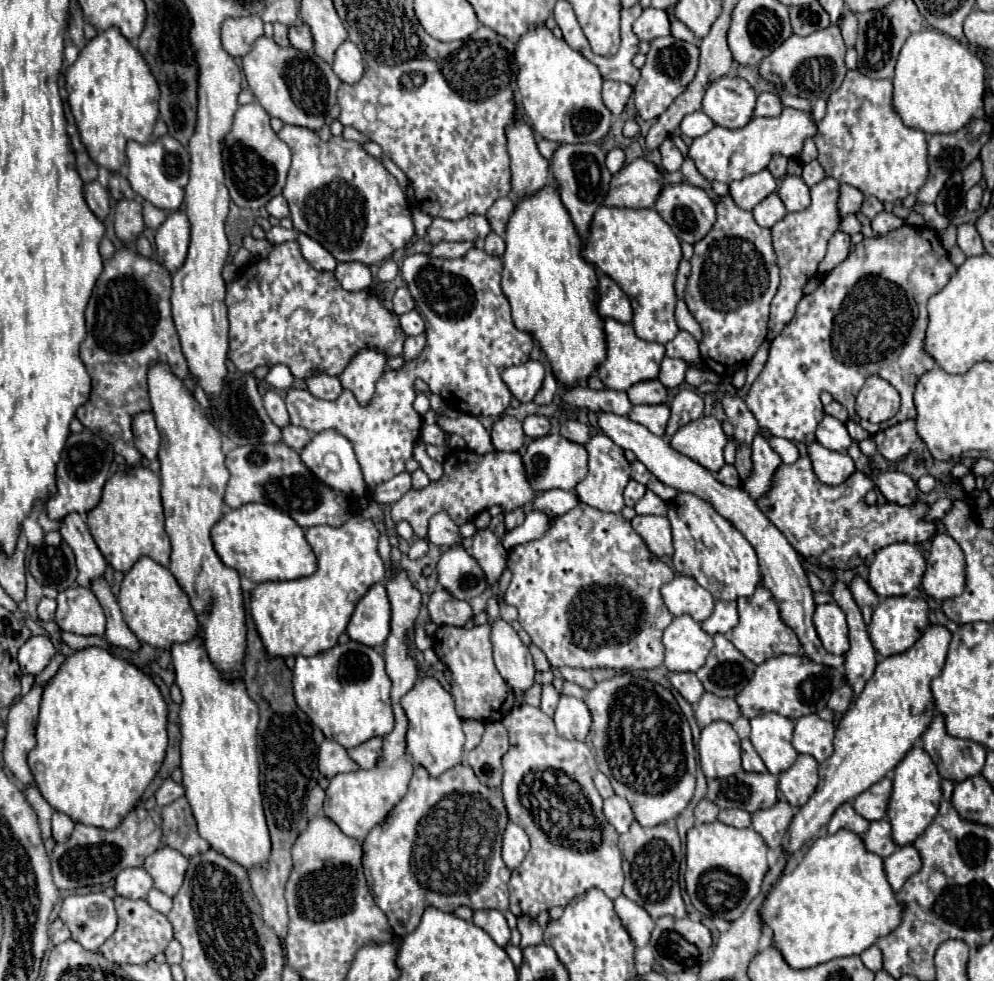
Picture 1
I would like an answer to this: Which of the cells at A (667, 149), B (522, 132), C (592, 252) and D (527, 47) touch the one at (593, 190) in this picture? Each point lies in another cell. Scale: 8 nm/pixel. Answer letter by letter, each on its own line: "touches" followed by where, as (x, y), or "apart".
A: apart
B: touches (549, 170)
C: touches (591, 221)
D: touches (580, 142)

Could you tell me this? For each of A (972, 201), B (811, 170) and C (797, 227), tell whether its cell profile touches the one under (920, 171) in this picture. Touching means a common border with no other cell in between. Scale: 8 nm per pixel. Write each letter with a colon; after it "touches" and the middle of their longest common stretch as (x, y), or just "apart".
A: apart
B: touches (822, 166)
C: touches (835, 179)

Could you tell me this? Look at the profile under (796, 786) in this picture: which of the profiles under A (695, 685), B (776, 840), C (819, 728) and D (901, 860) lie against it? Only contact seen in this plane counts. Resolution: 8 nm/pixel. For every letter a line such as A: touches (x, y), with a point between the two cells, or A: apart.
A: apart
B: touches (788, 803)
C: touches (810, 755)
D: apart

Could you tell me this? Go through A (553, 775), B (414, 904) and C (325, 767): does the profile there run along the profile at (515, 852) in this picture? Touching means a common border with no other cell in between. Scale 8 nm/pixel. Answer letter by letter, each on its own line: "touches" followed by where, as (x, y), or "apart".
A: touches (528, 840)
B: touches (501, 848)
C: apart

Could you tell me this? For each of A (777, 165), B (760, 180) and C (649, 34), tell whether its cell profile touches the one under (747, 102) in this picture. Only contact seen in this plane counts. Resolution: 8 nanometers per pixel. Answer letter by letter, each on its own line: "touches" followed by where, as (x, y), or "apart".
A: apart
B: apart
C: apart

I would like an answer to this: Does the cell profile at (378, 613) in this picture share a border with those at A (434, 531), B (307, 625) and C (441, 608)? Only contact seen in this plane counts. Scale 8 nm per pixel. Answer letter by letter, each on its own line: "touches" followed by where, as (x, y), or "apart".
A: apart
B: touches (359, 600)
C: apart

